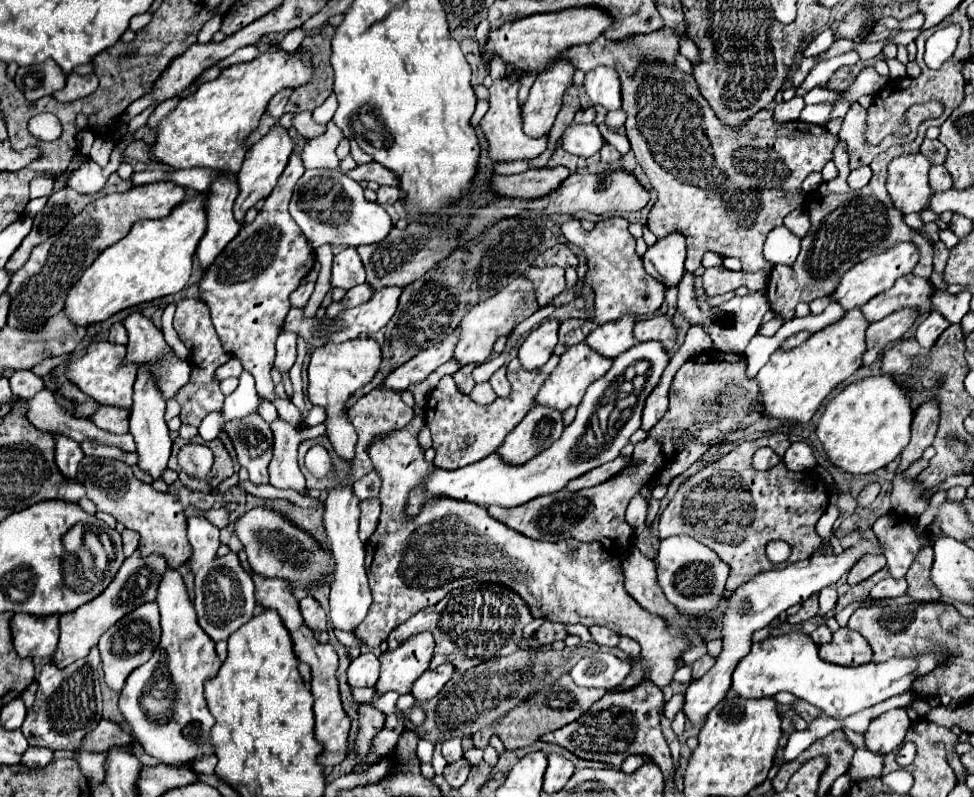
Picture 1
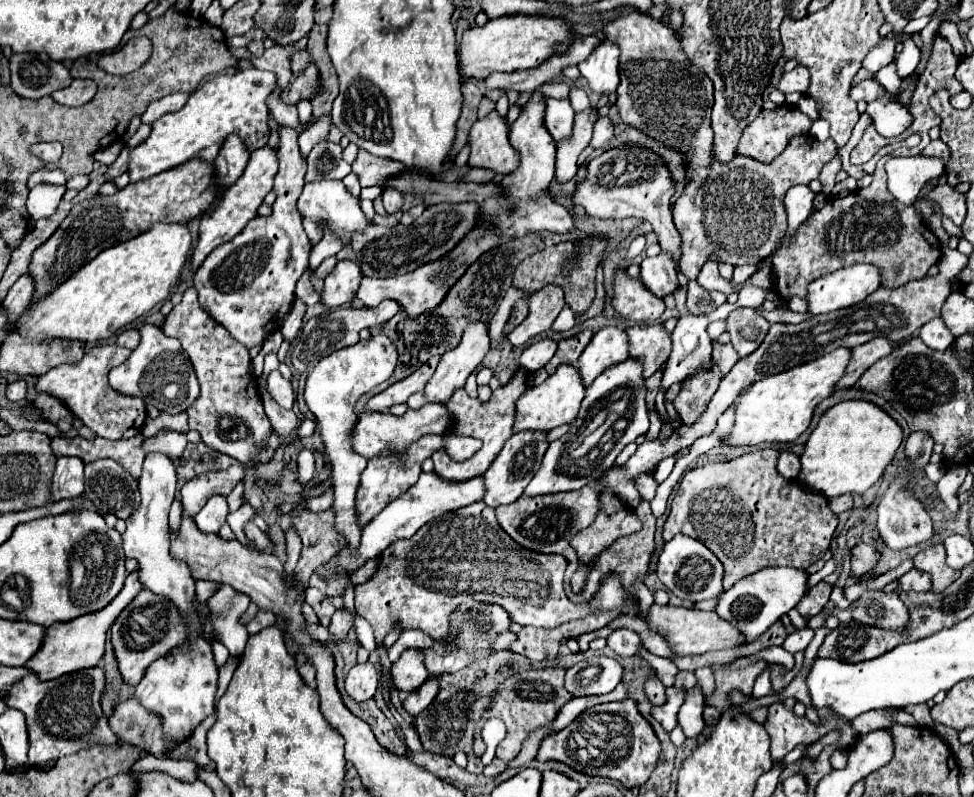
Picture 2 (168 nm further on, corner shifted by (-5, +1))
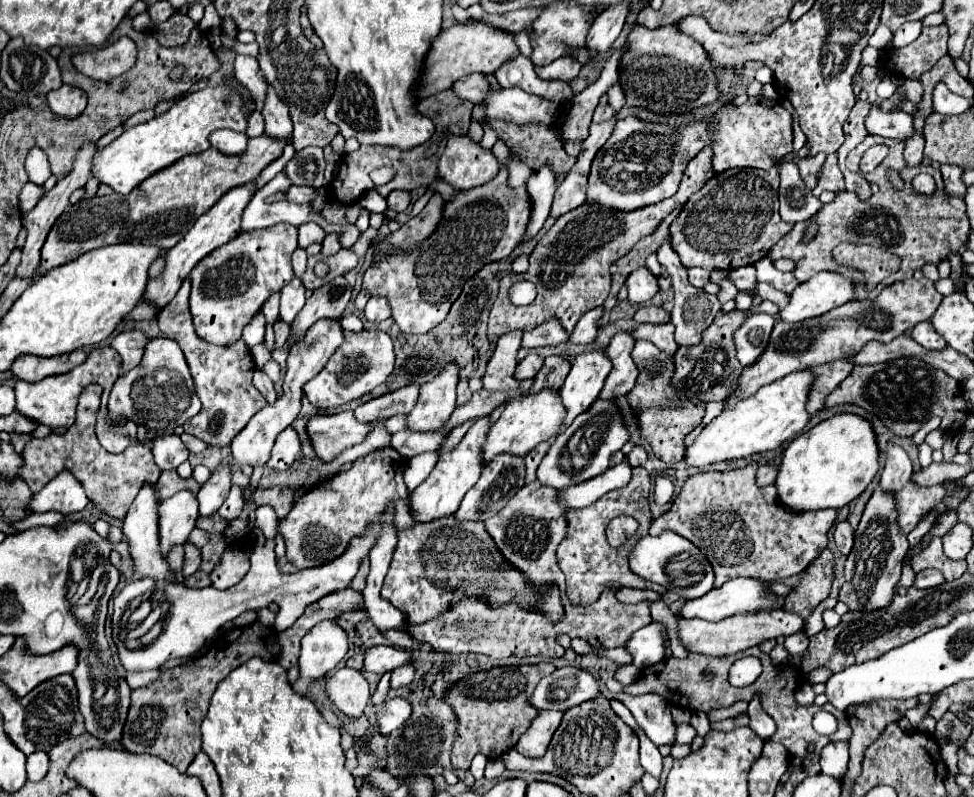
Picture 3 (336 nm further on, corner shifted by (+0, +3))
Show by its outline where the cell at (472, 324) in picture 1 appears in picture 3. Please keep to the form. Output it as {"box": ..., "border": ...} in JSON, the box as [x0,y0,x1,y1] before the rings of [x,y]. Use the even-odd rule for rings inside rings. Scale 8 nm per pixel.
{"box":[405,363,459,431],"border":[[[449,363],[431,383],[421,385],[417,405],[405,419],[405,427],[409,431],[439,431],[449,421],[451,413],[455,411],[455,387],[459,381],[457,373],[459,367]]]}

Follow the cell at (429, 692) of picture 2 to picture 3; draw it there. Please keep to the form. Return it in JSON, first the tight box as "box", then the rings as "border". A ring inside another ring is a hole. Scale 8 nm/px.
{"box":[377,699,409,735],"border":[[[389,699],[383,703],[383,707],[377,711],[377,725],[381,735],[389,735],[391,731],[399,729],[405,723],[405,717],[409,717],[409,703],[405,699]]]}

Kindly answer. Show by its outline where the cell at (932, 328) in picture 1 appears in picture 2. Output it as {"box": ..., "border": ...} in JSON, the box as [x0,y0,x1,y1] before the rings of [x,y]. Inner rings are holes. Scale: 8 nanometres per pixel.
{"box":[920,317,954,351],"border":[[[938,317],[938,319],[928,321],[928,323],[920,329],[920,339],[922,339],[928,347],[932,347],[932,349],[944,351],[944,349],[954,341],[954,335],[944,327],[942,319]]]}

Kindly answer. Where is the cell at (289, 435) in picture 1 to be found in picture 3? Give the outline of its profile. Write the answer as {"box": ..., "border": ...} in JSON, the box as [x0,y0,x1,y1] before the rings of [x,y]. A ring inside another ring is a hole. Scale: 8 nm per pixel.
{"box":[253,369,277,405],"border":[[[255,369],[253,383],[255,383],[255,387],[265,395],[265,399],[267,399],[267,403],[269,403],[269,405],[271,405],[271,403],[275,403],[277,395],[275,395],[275,389],[273,389],[273,381],[271,381],[271,379],[261,371],[261,369]]]}

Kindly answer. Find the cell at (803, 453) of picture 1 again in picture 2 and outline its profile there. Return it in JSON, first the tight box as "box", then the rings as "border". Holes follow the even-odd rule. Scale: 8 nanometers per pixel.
{"box":[778,451,800,479],"border":[[[784,451],[778,459],[778,473],[786,479],[796,479],[800,473],[800,455],[792,451]]]}

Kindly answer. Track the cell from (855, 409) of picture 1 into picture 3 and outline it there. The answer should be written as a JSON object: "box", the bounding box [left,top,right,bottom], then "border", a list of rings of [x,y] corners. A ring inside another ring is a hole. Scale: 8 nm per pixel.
{"box":[775,413,879,513],"border":[[[849,413],[833,415],[799,435],[783,451],[775,479],[779,503],[795,513],[841,509],[857,499],[879,469],[879,447],[871,423]]]}

